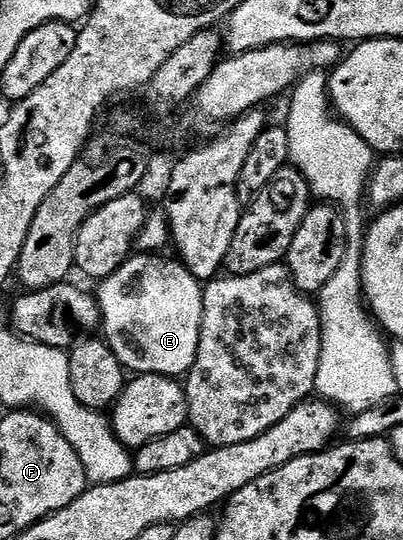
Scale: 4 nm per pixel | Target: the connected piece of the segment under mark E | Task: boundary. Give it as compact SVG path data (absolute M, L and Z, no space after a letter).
M132 254L109 278L101 281L97 291L99 313L103 316L101 332L128 373L183 378L197 358L204 285L178 259L166 260L165 257L163 254Z

